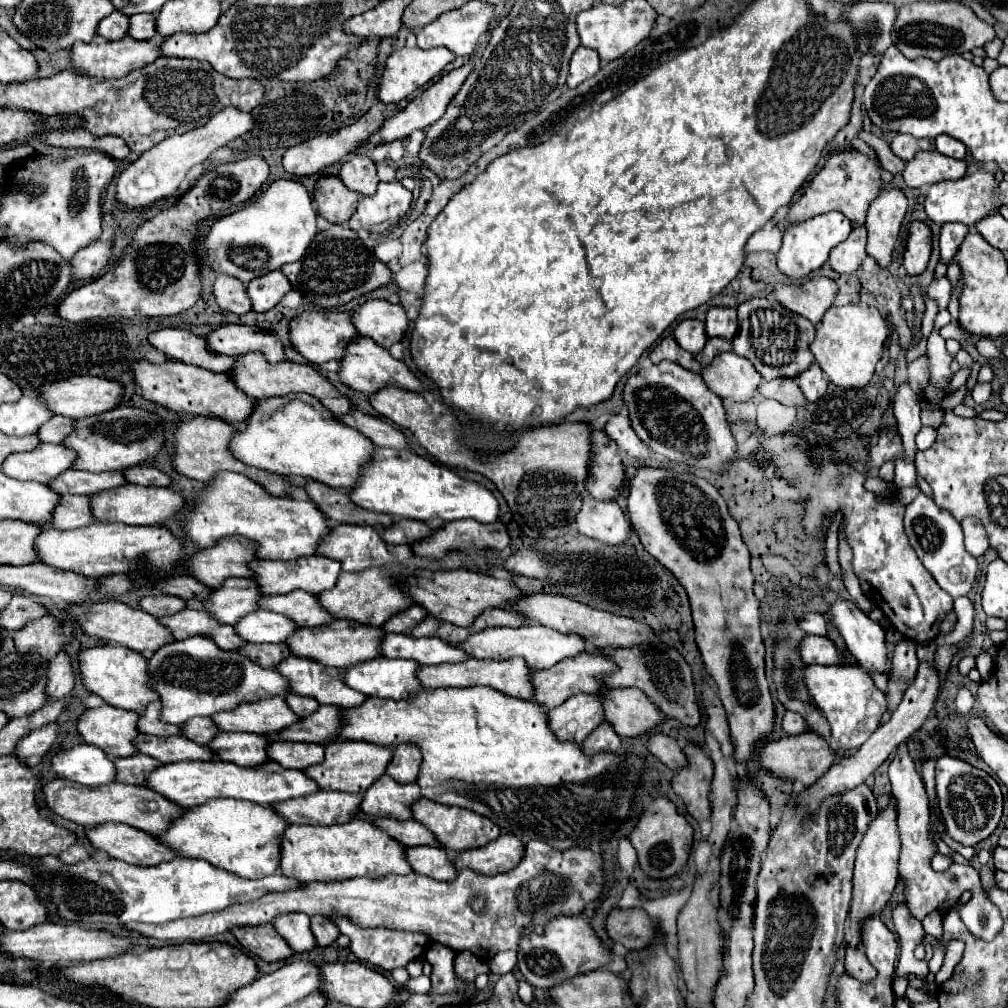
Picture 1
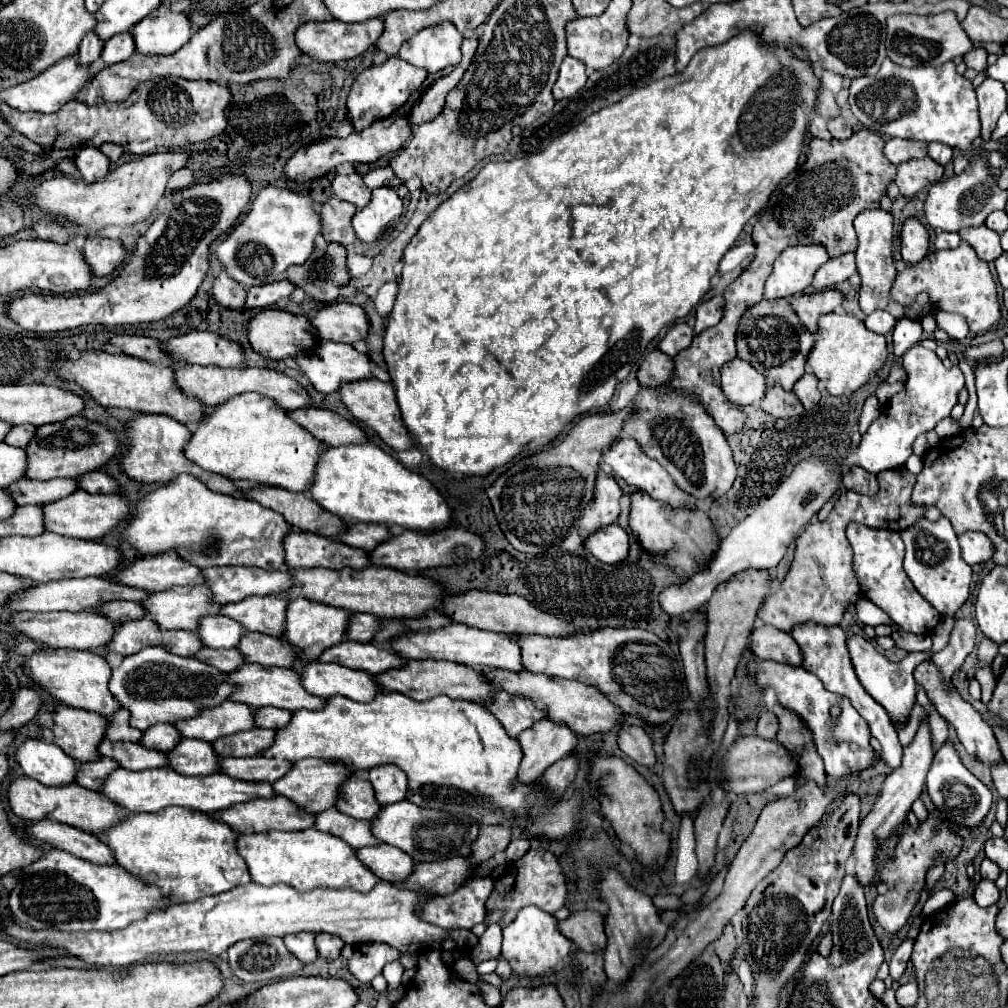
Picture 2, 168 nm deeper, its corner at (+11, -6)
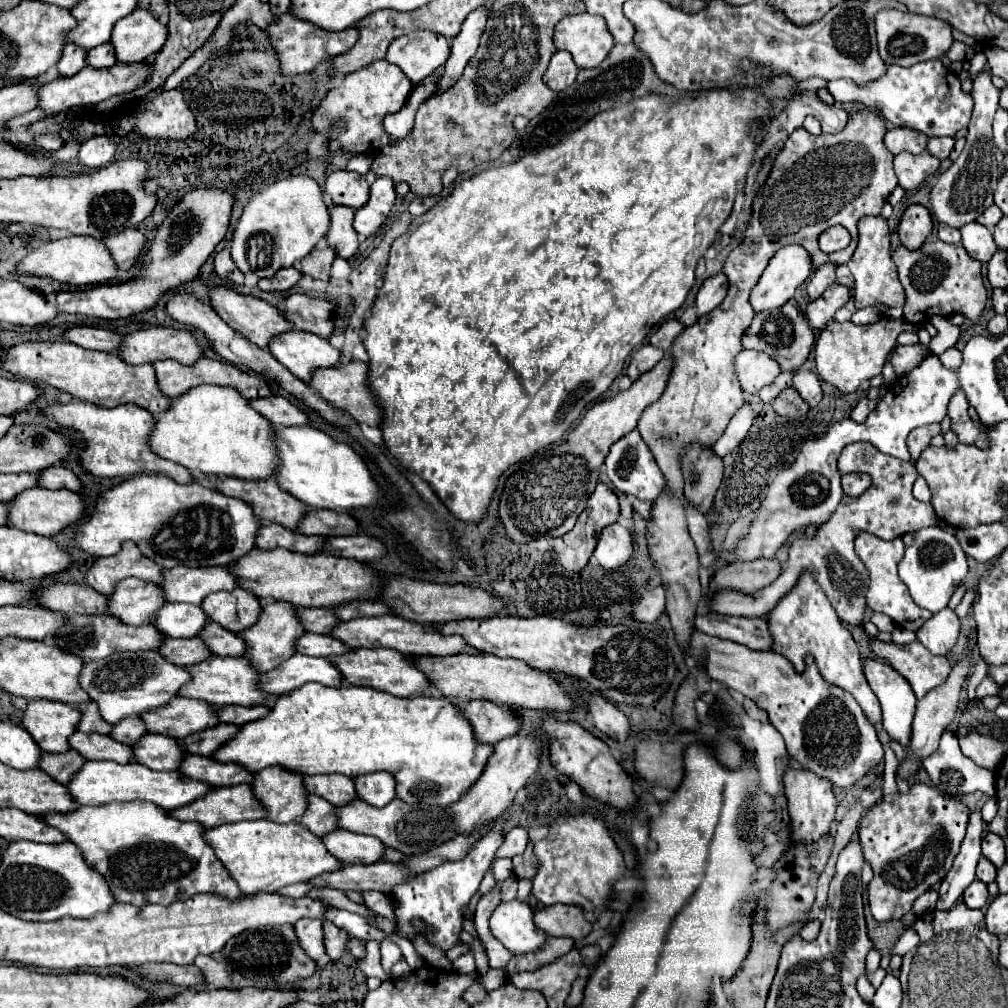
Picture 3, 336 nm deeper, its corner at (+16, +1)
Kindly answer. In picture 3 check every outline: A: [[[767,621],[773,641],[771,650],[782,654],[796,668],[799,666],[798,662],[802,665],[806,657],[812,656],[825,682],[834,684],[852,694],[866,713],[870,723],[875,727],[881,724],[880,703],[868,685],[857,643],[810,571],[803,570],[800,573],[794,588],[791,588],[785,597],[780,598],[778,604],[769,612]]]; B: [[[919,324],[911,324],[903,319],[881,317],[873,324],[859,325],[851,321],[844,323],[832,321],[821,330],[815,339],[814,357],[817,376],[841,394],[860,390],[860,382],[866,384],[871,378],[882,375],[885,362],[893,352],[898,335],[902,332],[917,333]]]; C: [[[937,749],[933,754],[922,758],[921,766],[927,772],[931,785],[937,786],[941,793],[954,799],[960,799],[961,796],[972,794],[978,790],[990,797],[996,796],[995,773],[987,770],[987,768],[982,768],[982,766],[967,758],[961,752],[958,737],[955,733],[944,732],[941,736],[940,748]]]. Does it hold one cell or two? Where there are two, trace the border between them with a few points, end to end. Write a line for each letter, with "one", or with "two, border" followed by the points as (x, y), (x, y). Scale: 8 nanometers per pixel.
A: one
B: one
C: one

